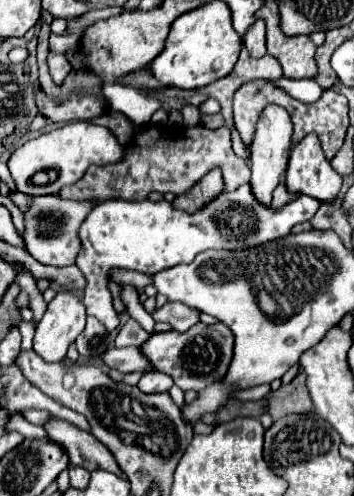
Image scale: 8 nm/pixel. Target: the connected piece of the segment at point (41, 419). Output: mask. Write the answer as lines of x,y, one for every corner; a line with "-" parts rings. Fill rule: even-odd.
41,410
25,412
25,416
27,416
27,420
29,420
31,424
35,424
35,426
45,426
45,424
51,420
51,416
49,416
47,412
41,412

